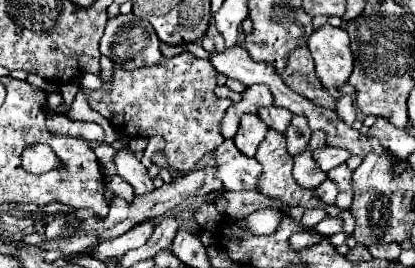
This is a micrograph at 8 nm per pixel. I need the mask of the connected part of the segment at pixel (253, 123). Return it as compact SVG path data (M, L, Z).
M245 114L241 118L241 126L239 126L239 132L235 134L235 146L247 154L247 156L255 156L257 152L257 146L263 142L265 134L267 134L267 126L265 122L257 116L257 114Z

